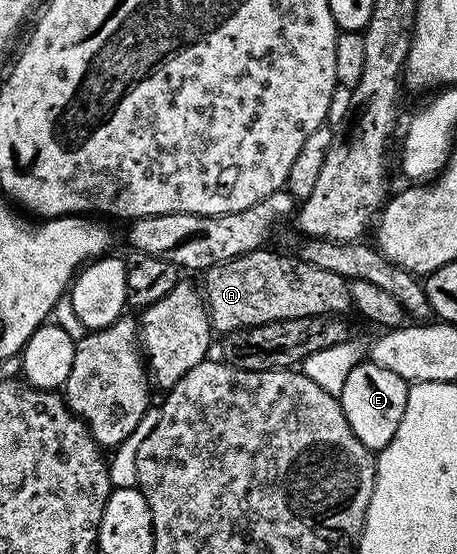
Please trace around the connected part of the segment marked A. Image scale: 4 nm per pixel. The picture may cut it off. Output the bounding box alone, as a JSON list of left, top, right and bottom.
[200,246,351,334]

